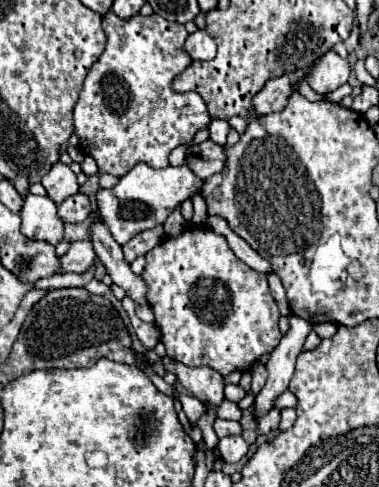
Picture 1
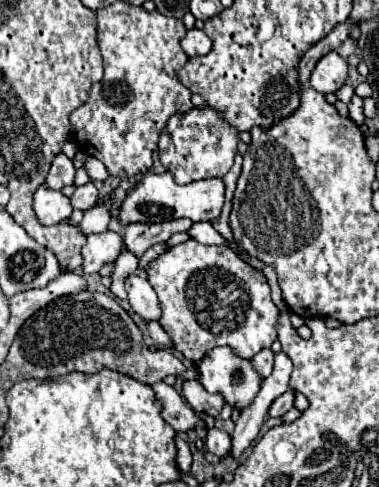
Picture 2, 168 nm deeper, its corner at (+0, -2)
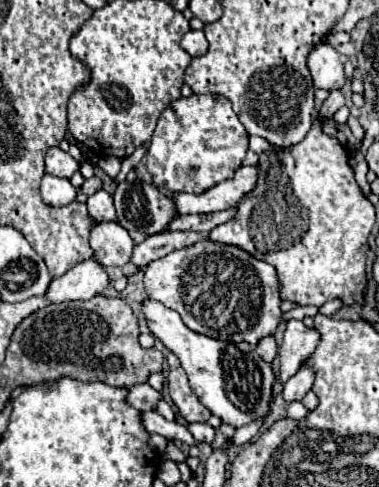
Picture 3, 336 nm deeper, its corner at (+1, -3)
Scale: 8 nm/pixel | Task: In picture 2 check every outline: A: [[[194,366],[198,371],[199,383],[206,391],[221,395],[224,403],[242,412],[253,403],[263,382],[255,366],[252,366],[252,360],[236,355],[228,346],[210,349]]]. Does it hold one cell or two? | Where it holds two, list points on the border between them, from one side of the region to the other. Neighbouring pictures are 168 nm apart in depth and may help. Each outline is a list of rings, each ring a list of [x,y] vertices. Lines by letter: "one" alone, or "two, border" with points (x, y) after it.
A: one

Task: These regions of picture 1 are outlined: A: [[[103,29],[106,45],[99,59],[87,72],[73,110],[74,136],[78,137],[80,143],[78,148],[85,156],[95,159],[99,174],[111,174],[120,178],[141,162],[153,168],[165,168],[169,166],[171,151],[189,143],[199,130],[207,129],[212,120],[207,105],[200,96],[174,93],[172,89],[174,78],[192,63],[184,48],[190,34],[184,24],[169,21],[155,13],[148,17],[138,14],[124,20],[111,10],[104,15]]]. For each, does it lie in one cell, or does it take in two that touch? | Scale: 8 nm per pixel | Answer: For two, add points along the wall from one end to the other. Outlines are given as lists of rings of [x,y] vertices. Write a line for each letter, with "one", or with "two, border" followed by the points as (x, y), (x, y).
A: one

